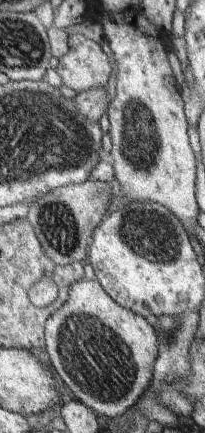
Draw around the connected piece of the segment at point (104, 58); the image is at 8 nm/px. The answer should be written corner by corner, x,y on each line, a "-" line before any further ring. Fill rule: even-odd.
73,33
69,47
69,52
59,60
57,68
65,86
79,94
109,84
113,61
105,44
99,44
85,34

